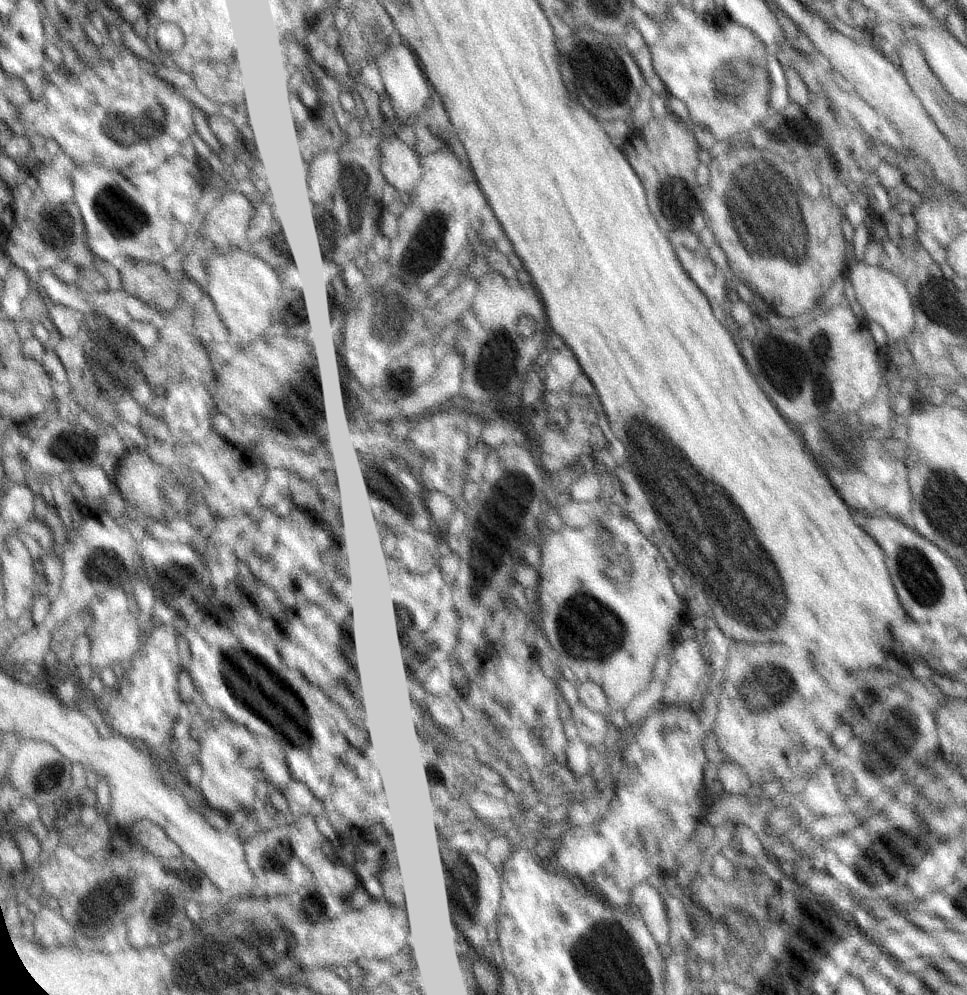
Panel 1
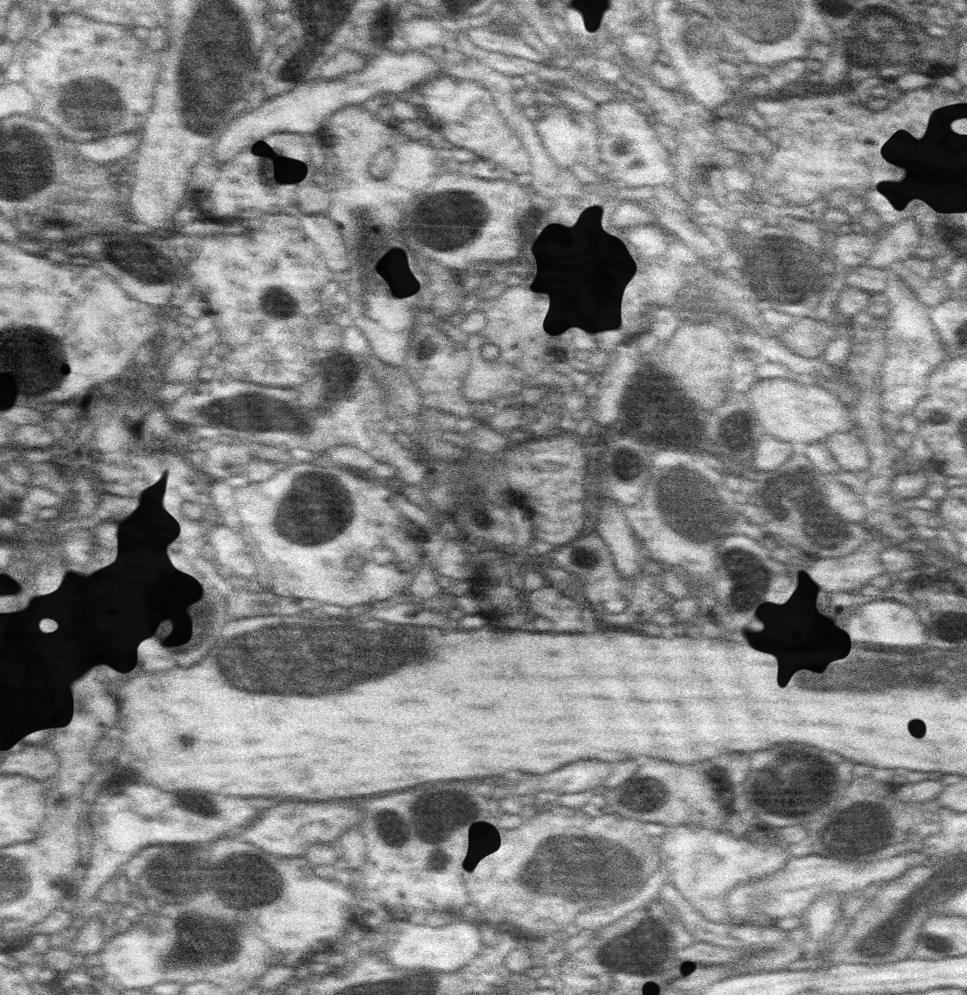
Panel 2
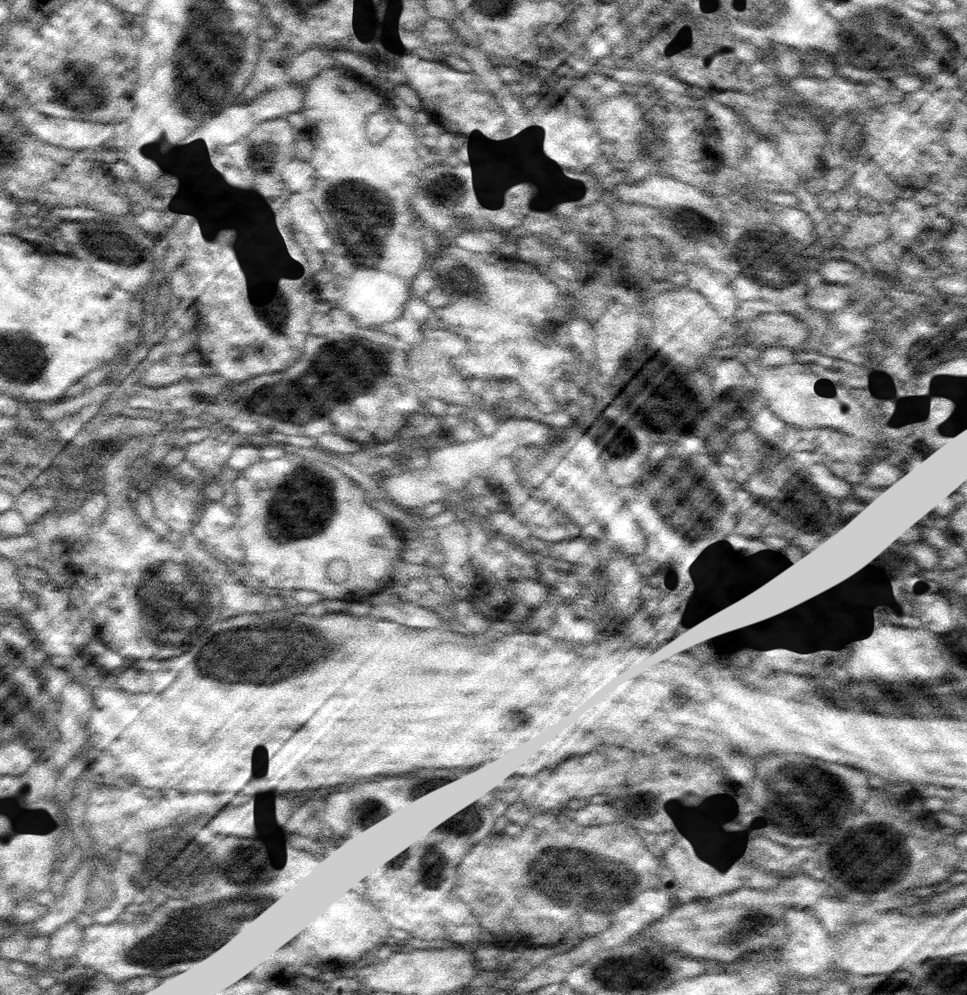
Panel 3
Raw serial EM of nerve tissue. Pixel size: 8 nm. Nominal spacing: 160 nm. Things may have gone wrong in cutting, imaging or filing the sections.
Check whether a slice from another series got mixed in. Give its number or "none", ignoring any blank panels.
none

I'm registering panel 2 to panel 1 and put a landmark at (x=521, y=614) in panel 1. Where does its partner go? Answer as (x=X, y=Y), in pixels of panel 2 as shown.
(x=370, y=454)

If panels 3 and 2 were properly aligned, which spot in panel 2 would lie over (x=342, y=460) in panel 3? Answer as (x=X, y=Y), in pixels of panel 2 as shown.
(x=352, y=475)

